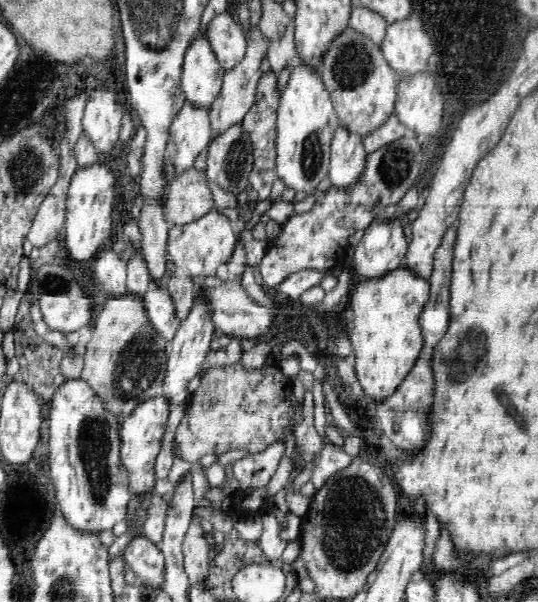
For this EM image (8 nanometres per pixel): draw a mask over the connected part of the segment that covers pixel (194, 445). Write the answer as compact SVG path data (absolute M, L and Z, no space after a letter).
M240 362L210 368L201 378L197 390L191 394L189 407L185 412L183 419L177 426L173 441L173 449L180 458L187 460L195 465L206 454L224 454L230 450L245 450L250 452L264 452L270 445L276 442L282 442L296 416L292 412L298 408L300 401L296 399L292 402L280 402L286 400L288 396L288 378L278 370L278 368L256 368L257 370L244 370Z

